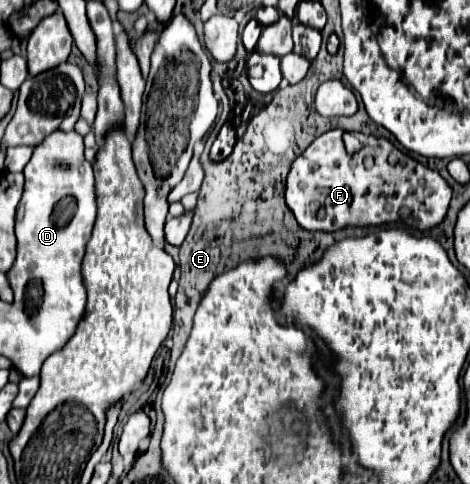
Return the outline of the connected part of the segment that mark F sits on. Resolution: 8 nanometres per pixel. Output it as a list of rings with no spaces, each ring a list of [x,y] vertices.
[[[332,129],[316,137],[288,171],[284,199],[302,229],[338,231],[346,225],[404,223],[426,231],[446,217],[452,189],[438,171],[402,153],[388,139],[362,133],[358,133],[358,139],[366,147],[356,155],[348,155],[342,133],[342,129]]]

